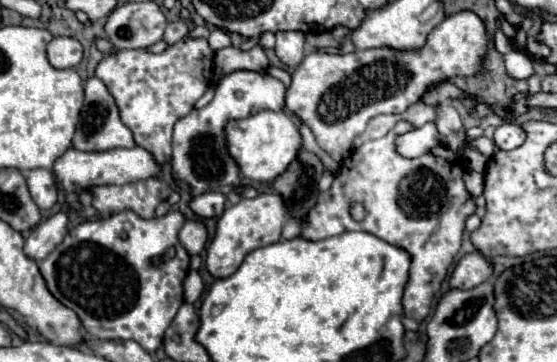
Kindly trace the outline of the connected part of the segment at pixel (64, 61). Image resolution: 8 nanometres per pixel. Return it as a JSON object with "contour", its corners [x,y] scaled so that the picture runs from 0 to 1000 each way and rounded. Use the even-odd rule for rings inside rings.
{"contour":[[[97,105],[86,122],[86,166],[97,188],[133,188],[147,166],[147,122],[133,105]]]}

